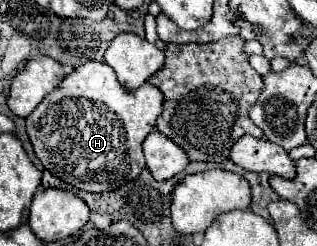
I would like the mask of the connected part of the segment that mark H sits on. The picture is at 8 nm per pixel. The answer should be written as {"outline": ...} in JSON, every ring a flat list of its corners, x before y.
{"outline":[[86,62,68,74,56,90,52,90,26,118,26,132,34,146,36,158,56,178,86,192,108,192,138,178,146,166,142,154,144,138,154,130,156,118,162,112,164,96,150,82,136,90,126,90,114,76,114,70,106,62]]}

